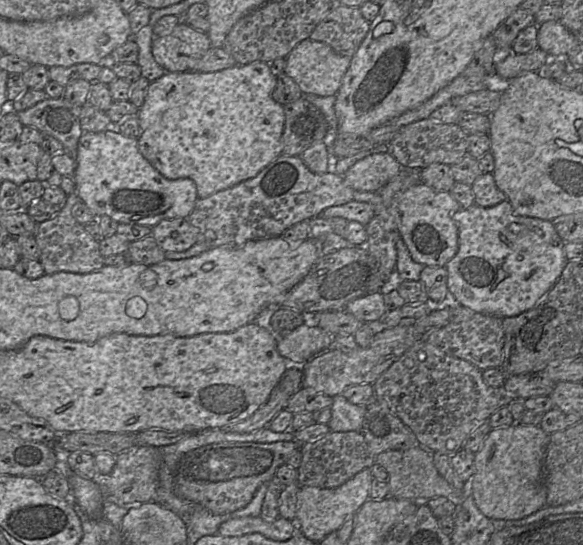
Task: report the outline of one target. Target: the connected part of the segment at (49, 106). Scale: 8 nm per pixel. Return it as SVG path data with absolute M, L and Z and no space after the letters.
M60 97L47 98L16 113L24 126L34 127L42 134L55 137L62 143L64 152L75 159L78 142L83 134L80 124L81 110L82 107Z

